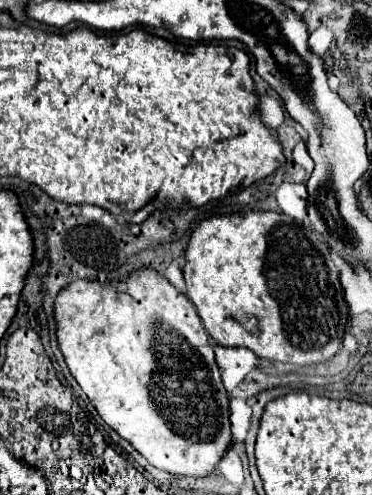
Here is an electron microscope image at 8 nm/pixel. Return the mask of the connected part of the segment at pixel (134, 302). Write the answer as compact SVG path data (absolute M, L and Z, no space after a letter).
M142 269L132 273L126 281L102 285L98 281L76 281L74 285L68 285L58 297L56 297L56 323L58 323L58 343L60 351L66 357L66 363L70 367L70 373L82 387L82 391L90 397L96 411L102 415L102 419L120 435L124 437L144 459L172 475L186 475L186 477L208 477L218 469L218 463L222 461L222 455L232 445L232 431L230 431L230 419L228 419L228 393L222 385L222 377L218 373L218 365L214 359L214 349L210 347L210 337L204 331L204 325L200 317L196 315L194 305L182 295L176 287L172 287L160 273L152 269Z

